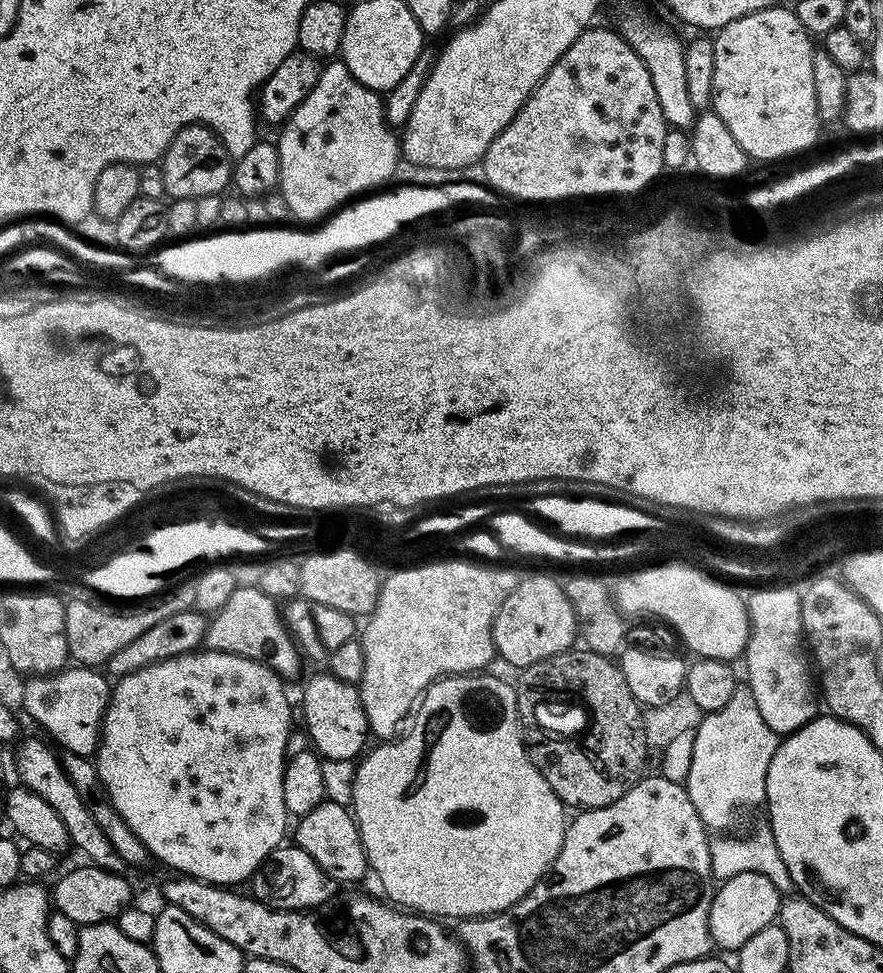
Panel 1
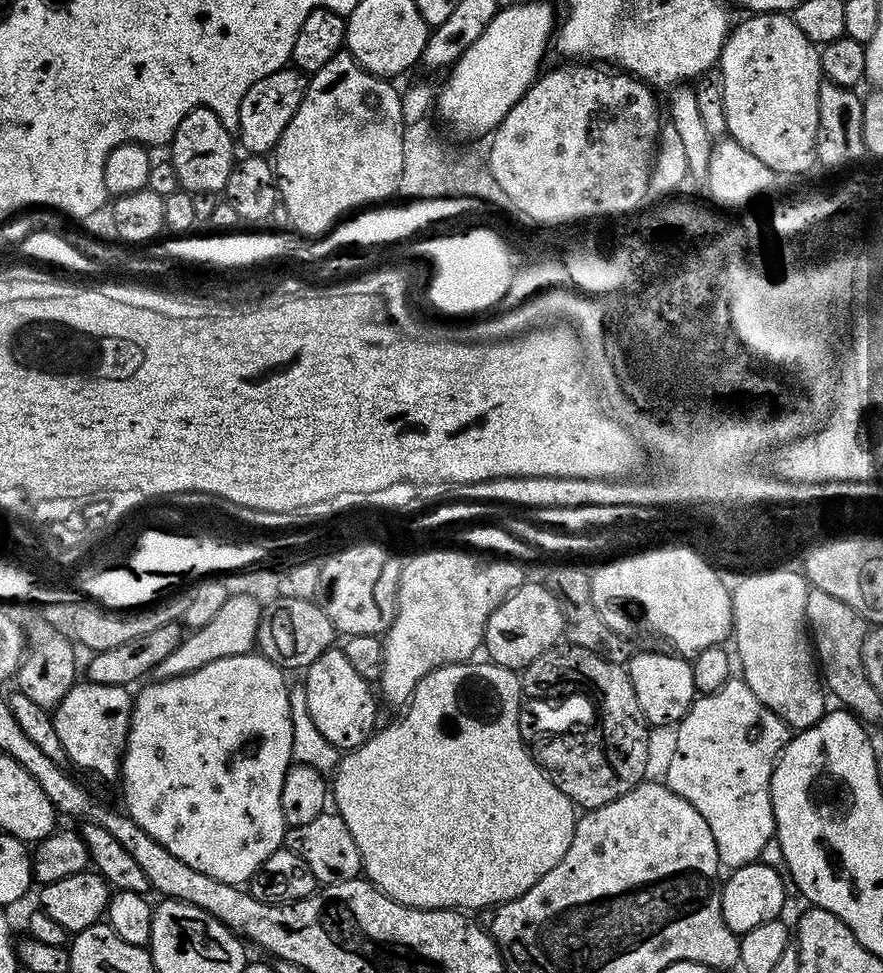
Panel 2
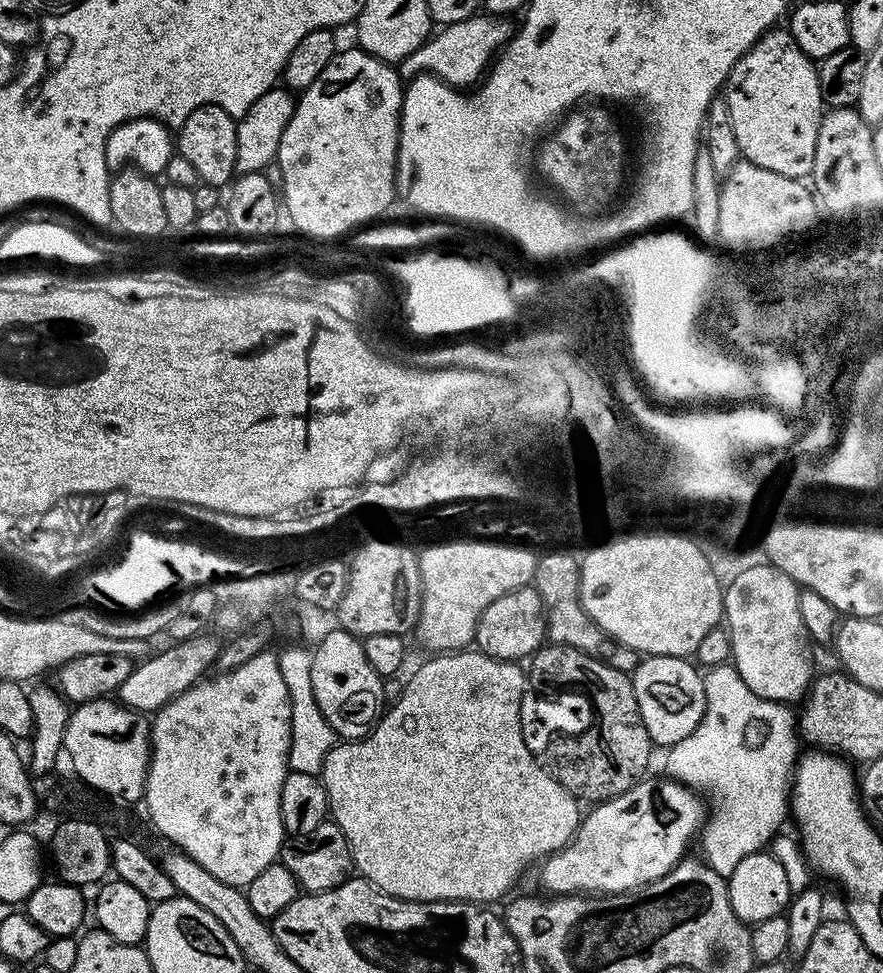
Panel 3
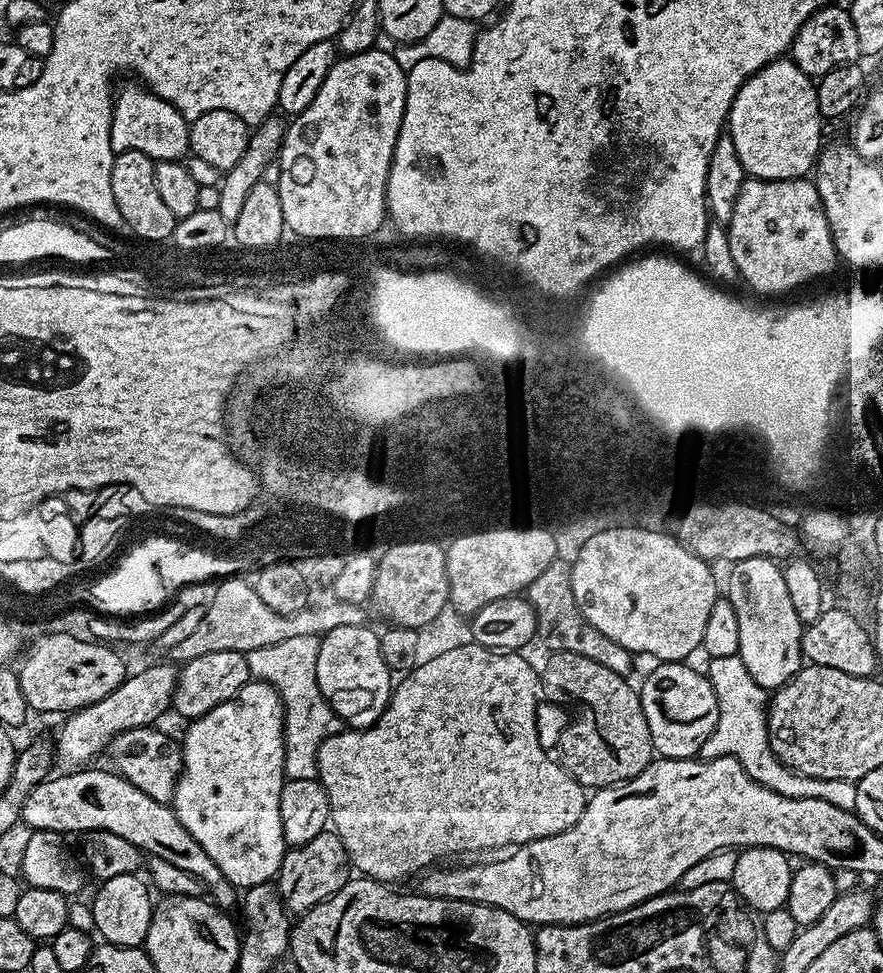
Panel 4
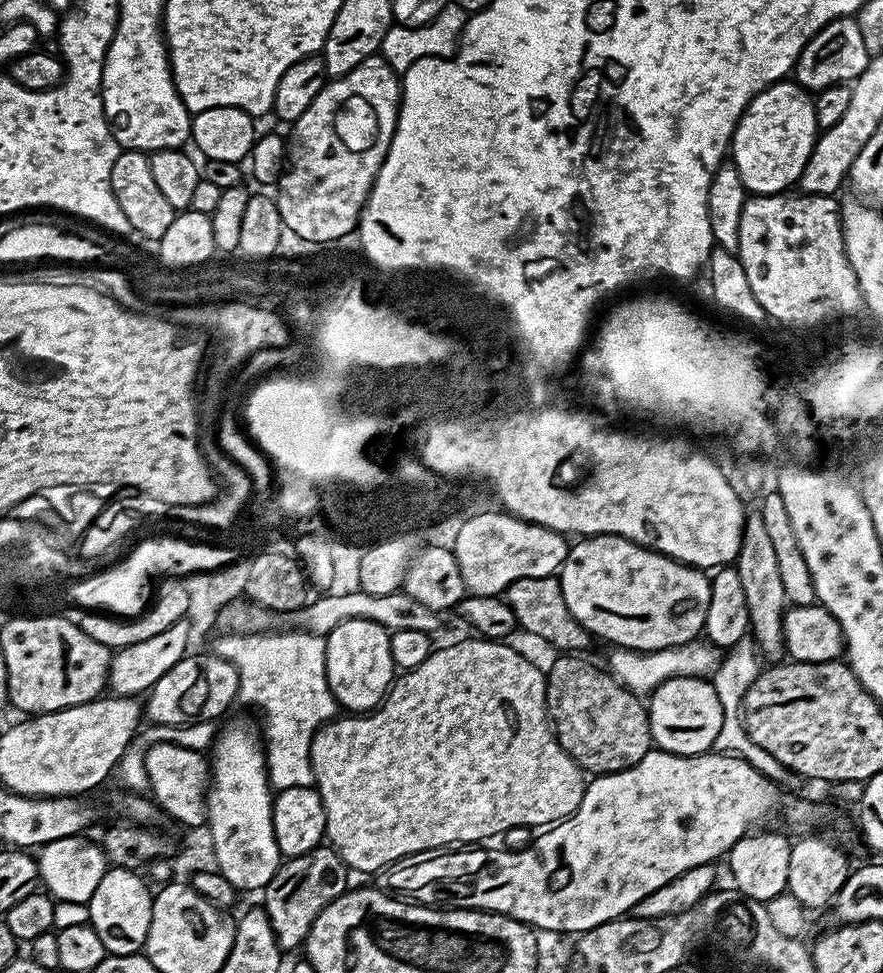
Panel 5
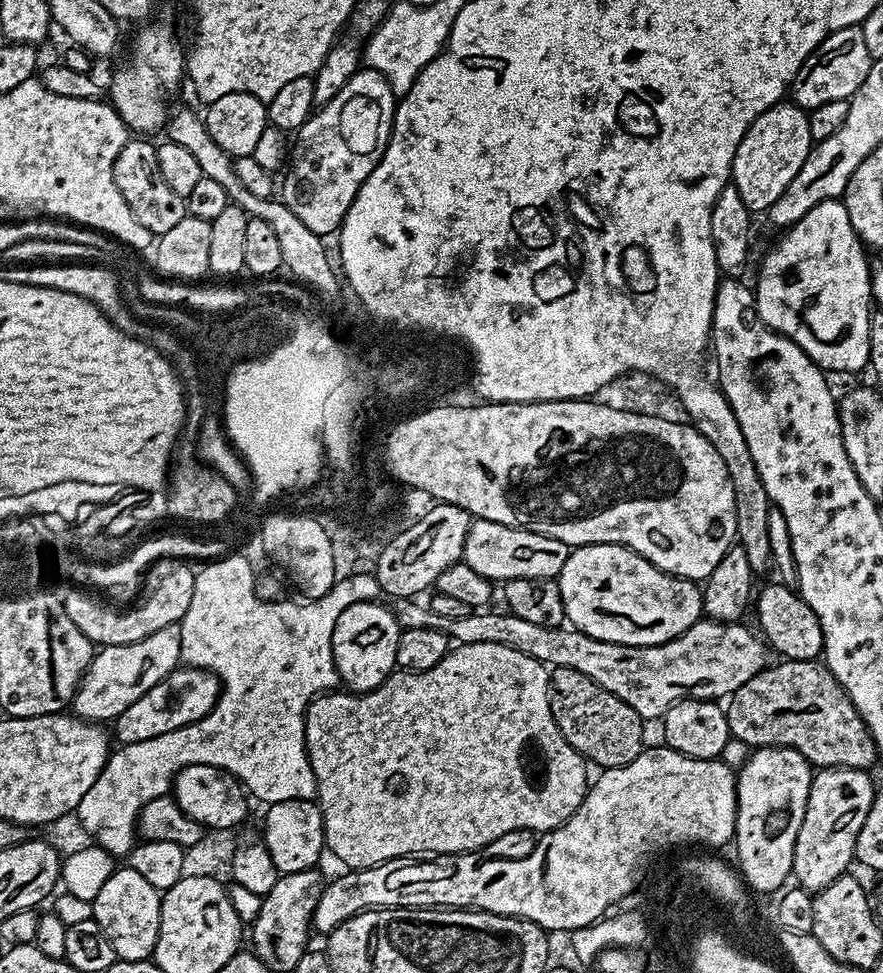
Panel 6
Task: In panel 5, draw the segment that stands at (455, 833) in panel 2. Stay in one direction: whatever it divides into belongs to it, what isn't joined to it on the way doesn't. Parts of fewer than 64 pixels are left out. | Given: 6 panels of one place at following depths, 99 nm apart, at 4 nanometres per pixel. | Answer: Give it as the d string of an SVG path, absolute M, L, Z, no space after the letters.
M471 638L464 642L459 642L454 646L446 646L445 648L437 647L426 658L426 662L422 662L422 666L417 668L409 668L403 674L397 675L392 681L392 686L388 690L384 701L379 704L377 708L373 708L370 712L363 714L340 714L335 720L329 720L327 724L322 725L320 729L314 734L312 745L310 746L310 762L314 770L315 789L319 792L322 798L322 806L326 810L326 826L324 831L326 833L327 843L336 851L344 863L348 865L353 873L369 872L375 874L381 868L387 868L390 864L399 864L409 858L419 857L421 854L431 853L433 850L444 850L449 846L472 846L477 842L488 842L491 836L500 836L503 832L508 832L511 828L536 828L541 826L551 826L560 823L562 820L568 819L574 814L574 810L578 810L578 806L582 802L582 794L586 787L586 776L579 764L572 759L570 754L566 754L566 750L562 750L562 746L556 740L556 733L548 719L548 703L546 702L546 686L548 681L546 679L546 672L543 667L539 668L536 664L531 664L526 657L520 652L515 652L511 648L511 643L501 642L499 640L486 640L483 638Z

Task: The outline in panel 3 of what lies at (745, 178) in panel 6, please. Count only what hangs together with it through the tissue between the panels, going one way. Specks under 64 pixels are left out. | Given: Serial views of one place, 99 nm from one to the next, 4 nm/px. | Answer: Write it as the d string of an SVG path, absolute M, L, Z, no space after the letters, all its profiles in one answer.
M780 26L765 32L736 63L726 81L726 99L730 106L730 122L734 122L734 135L738 138L743 159L766 170L774 170L774 174L804 178L811 173L818 126L825 107L816 70L817 65L794 42L792 33Z

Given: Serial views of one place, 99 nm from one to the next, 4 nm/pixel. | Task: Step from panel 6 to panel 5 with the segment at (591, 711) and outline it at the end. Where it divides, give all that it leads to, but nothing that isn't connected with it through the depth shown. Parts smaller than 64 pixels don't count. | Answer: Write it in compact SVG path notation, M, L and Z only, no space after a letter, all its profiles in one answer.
M560 654L555 658L557 660L546 668L548 719L562 750L566 750L566 754L570 754L585 773L621 772L634 767L646 753L653 751L648 709L637 693L623 688L603 667L595 668L590 661L584 660L588 658L583 655Z

